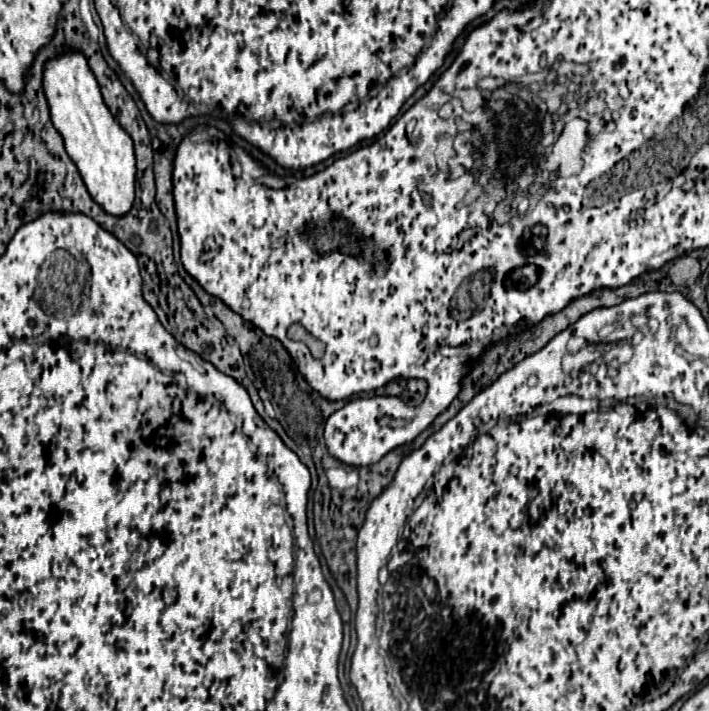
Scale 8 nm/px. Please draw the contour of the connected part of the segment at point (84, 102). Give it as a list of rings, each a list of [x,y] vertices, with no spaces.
[[[71,47],[63,49],[61,55],[49,59],[43,71],[43,91],[49,103],[51,121],[61,133],[65,149],[77,165],[93,201],[99,203],[109,215],[127,215],[135,201],[137,167],[133,139],[107,109],[97,79],[87,65],[87,59]]]

